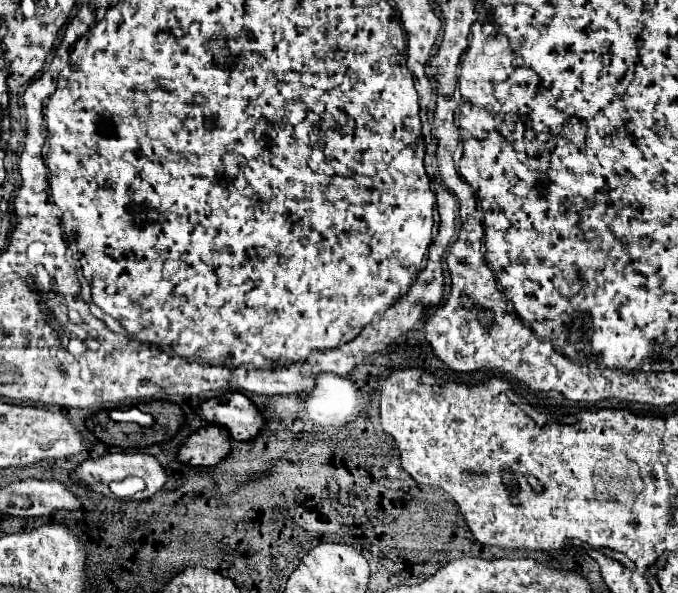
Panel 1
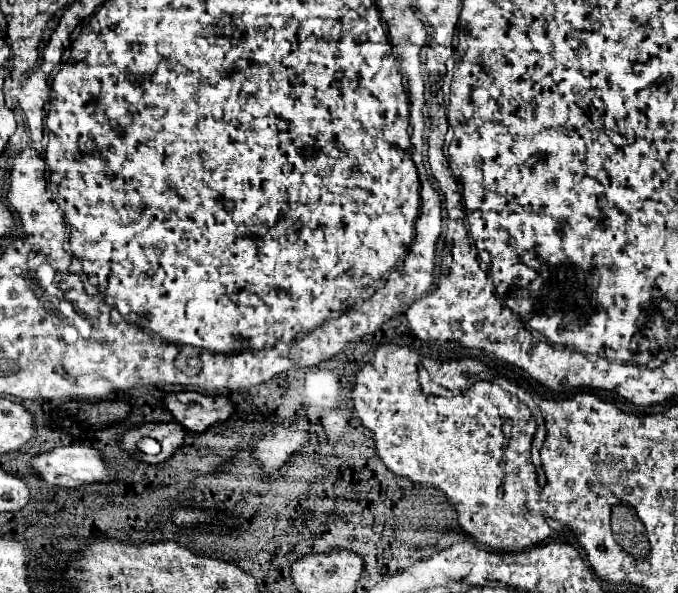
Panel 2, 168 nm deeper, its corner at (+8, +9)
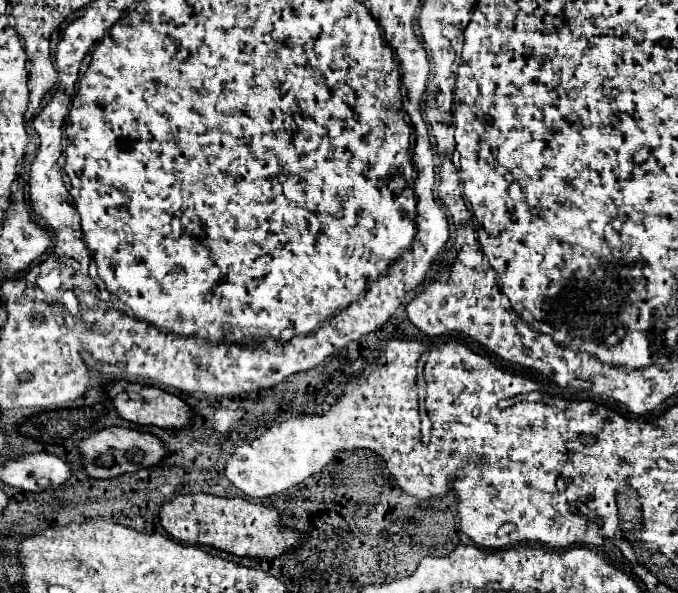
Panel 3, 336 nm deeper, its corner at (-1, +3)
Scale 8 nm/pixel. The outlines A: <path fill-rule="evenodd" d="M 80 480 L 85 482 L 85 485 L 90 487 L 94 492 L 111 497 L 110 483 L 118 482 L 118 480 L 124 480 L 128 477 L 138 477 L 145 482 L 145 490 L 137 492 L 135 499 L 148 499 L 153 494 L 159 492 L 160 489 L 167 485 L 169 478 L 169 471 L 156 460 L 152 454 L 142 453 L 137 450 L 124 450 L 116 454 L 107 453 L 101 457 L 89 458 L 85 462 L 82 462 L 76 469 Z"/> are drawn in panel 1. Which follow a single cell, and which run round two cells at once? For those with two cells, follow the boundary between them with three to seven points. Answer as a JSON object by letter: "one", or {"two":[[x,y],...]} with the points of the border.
{"A":"one"}

